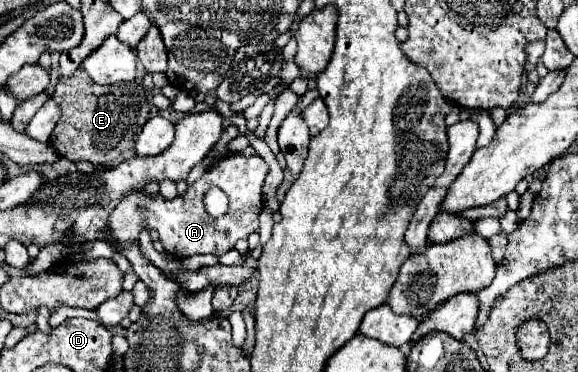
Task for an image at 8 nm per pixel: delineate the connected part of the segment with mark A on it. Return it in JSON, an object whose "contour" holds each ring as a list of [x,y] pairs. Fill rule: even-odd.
{"contour":[[[233,153],[229,157],[215,161],[201,179],[189,185],[183,197],[177,197],[173,201],[165,201],[161,199],[161,195],[151,199],[143,191],[131,191],[111,213],[111,221],[109,221],[111,233],[117,239],[121,239],[121,243],[133,243],[141,233],[141,223],[145,221],[149,229],[157,229],[165,251],[179,259],[187,259],[197,253],[211,253],[219,257],[229,249],[233,249],[239,239],[247,239],[251,233],[259,231],[263,181],[267,173],[269,173],[269,167],[263,161],[263,157],[259,155],[243,157]],[[209,187],[219,187],[229,195],[229,213],[219,219],[213,219],[205,211],[203,195],[207,193]]]}

